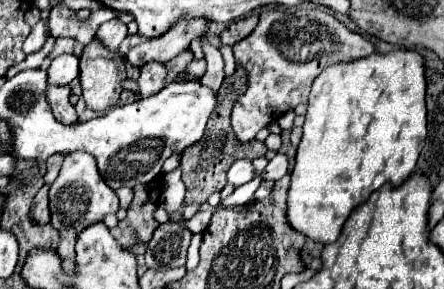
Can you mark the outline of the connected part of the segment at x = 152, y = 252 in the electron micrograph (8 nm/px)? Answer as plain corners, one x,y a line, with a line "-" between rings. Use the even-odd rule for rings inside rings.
165,223
159,225
153,233
153,239
147,245
145,261
149,269
165,271
185,265
187,247
189,247
191,231
181,227
181,223

